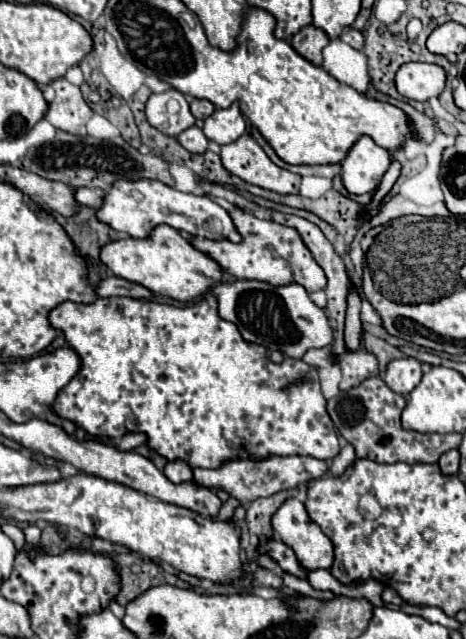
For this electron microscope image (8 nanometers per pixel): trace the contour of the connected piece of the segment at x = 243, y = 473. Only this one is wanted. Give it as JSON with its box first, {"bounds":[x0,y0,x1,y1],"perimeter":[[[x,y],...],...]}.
{"bounds":[194,455,328,507],"perimeter":[[[290,455],[290,457],[272,457],[266,461],[228,461],[220,469],[194,469],[194,483],[212,489],[212,491],[226,491],[230,497],[234,497],[242,507],[252,503],[254,499],[268,497],[272,493],[278,493],[282,489],[298,487],[306,483],[308,479],[318,479],[328,471],[328,465],[324,461],[318,461],[314,457],[304,455]]]}

